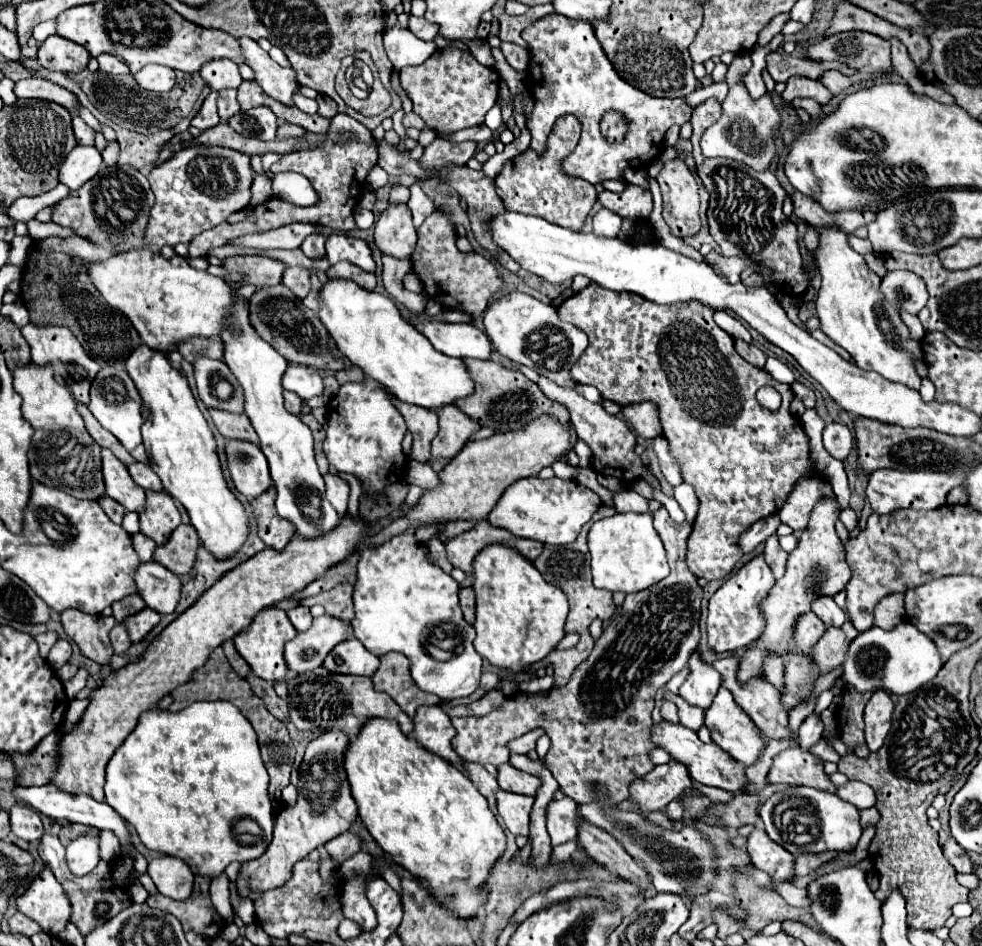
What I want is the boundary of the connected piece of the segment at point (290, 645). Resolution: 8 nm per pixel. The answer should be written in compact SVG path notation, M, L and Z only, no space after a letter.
M329 615L313 619L313 625L297 633L295 639L285 643L287 669L295 673L313 671L325 659L325 655L341 641L349 637L349 625Z

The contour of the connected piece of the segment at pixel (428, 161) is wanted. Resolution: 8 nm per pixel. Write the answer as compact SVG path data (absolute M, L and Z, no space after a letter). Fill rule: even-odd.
M437 137L431 145L425 147L421 165L423 167L443 167L449 163L463 165L475 155L475 149L477 149L475 141L463 141L463 143L453 145L451 141Z

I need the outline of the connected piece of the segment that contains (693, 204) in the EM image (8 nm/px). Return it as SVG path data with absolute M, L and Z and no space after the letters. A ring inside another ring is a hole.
M681 157L665 161L657 175L663 193L663 219L677 237L695 235L701 229L697 181Z

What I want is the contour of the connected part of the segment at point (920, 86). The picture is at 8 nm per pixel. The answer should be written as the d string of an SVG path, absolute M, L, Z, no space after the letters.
M891 37L891 57L893 57L893 69L909 83L909 87L917 93L925 93L929 95L931 99L937 99L941 103L955 103L951 95L943 93L943 89L935 87L935 85L929 85L929 83L919 83L919 75L915 73L915 67L913 67L913 61L909 59L907 51L905 51L905 45L897 39L897 37Z

